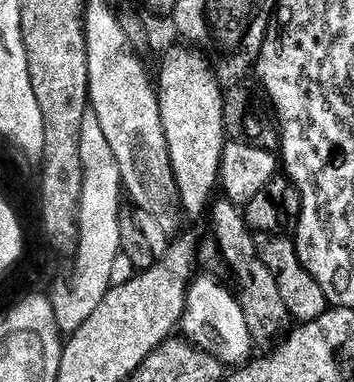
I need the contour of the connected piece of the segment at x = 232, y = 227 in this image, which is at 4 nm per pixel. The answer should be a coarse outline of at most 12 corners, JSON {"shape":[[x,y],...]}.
{"shape":[[211,205],[213,237],[233,272],[254,342],[291,318],[242,206]]}

